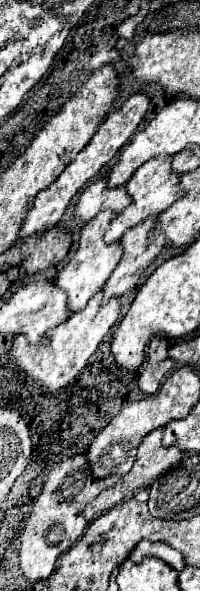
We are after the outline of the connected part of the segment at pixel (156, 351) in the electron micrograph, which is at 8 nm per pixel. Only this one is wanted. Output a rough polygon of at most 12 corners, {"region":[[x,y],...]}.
{"region":[[156,336],[138,374],[140,390],[154,394],[174,368],[168,340]]}

